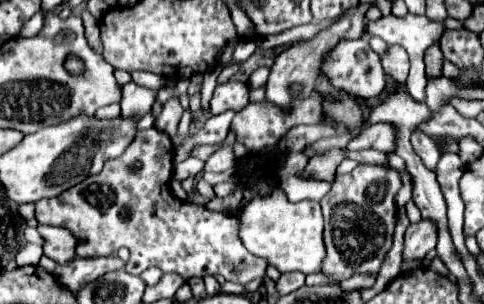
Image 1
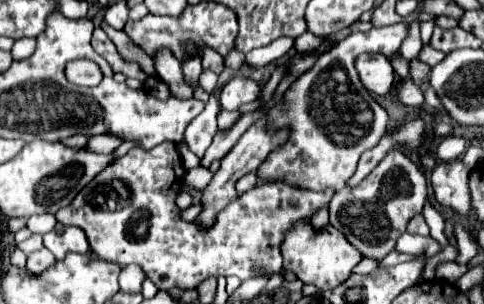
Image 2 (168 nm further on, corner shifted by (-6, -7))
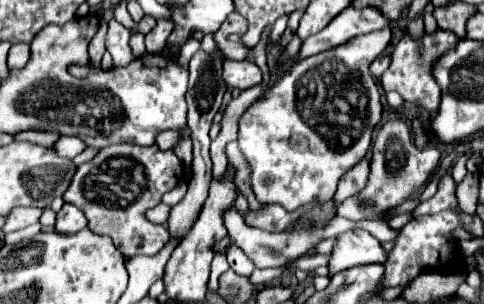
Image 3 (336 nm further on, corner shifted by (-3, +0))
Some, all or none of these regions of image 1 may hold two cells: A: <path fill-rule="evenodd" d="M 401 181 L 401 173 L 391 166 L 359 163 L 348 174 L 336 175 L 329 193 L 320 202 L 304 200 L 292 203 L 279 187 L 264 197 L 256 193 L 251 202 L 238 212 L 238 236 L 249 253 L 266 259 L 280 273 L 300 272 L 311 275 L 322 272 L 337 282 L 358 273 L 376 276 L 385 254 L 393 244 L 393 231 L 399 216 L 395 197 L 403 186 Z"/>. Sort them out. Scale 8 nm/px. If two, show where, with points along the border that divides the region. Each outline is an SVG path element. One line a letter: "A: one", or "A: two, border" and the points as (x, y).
A: two, border (320, 202), (325, 246), (325, 254), (321, 260), (322, 271)

